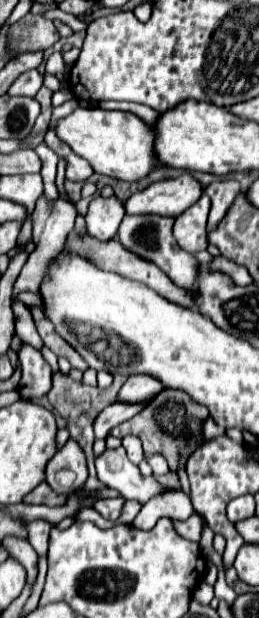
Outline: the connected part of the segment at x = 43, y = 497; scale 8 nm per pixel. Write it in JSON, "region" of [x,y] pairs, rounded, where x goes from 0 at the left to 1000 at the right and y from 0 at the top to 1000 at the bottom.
{"region":[[[178,780],[147,783],[100,806],[108,816],[178,816],[178,819],[232,819],[247,816],[247,809],[263,809],[263,803],[232,803],[216,796],[201,796],[201,790],[185,790]]]}

